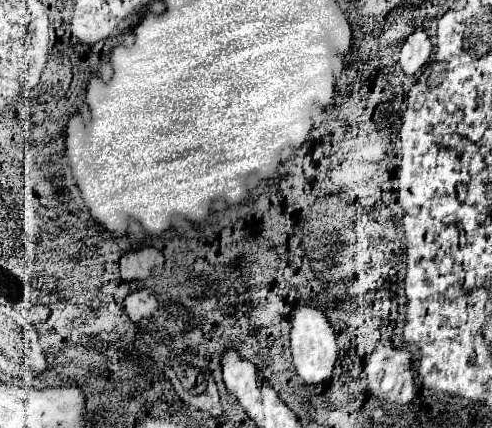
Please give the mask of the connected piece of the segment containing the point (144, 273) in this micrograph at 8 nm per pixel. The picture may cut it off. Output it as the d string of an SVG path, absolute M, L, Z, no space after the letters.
M140 247L120 257L120 275L124 281L144 279L164 265L164 257L154 247Z

